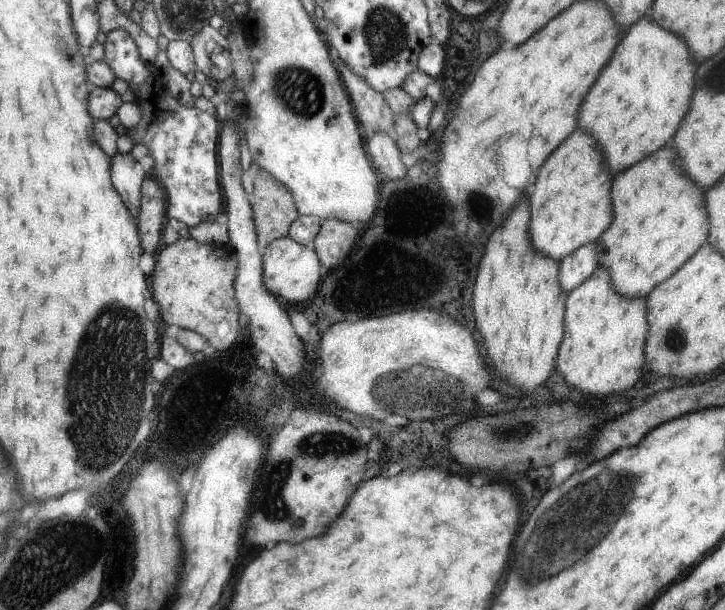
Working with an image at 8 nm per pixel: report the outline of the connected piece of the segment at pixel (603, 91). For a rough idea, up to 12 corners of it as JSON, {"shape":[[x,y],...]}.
{"shape":[[644,16],[582,104],[614,177],[690,112],[686,42]]}

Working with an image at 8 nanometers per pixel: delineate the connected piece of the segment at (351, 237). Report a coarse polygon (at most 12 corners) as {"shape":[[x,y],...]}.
{"shape":[[324,219],[313,243],[322,266],[348,258],[358,232],[352,223]]}

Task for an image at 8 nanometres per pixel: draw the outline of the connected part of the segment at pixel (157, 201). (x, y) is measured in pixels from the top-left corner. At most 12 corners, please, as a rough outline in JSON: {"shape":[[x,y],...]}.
{"shape":[[148,175],[141,184],[142,248],[160,242],[167,194]]}

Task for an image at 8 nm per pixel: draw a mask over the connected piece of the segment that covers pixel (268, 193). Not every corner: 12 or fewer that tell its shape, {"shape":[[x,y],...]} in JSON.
{"shape":[[267,170],[251,200],[260,254],[289,236],[300,214],[289,188]]}

